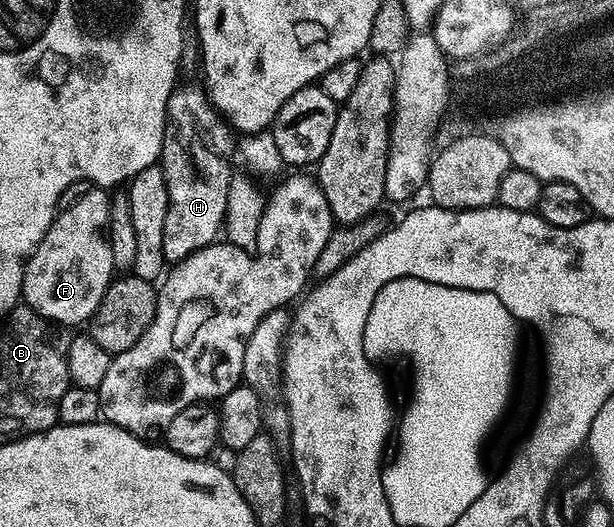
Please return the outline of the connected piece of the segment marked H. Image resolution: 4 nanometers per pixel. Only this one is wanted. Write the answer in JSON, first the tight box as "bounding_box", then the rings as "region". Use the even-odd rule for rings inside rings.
{"bounding_box":[161,93,231,261],"region":[[[180,93],[170,98],[168,114],[172,122],[174,119],[181,127],[170,126],[167,138],[161,142],[170,201],[163,225],[163,253],[169,261],[182,261],[209,246],[218,238],[217,230],[220,232],[226,222],[231,173],[225,167],[217,171],[217,159],[213,156],[217,143],[207,128],[197,127],[197,115],[204,111],[204,105],[197,99],[188,99]]]}

